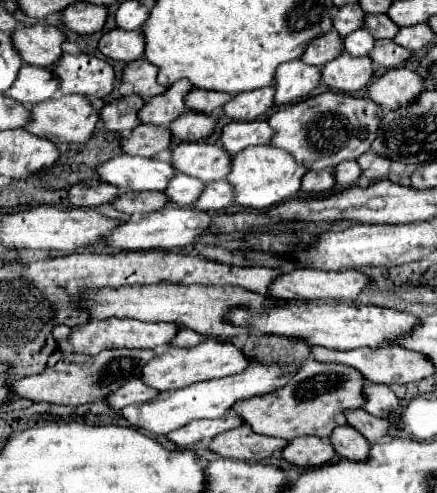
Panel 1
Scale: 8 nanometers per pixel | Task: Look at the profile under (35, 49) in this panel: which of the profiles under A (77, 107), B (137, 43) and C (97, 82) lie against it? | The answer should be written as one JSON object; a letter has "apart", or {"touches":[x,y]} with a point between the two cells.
{"A":"apart","B":"apart","C":{"touches":[57,61]}}

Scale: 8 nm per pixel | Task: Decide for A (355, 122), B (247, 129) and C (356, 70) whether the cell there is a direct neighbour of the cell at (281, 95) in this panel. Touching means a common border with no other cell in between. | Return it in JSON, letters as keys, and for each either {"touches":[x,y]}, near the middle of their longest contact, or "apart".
{"A":{"touches":[292,103]},"B":"apart","C":{"touches":[320,74]}}

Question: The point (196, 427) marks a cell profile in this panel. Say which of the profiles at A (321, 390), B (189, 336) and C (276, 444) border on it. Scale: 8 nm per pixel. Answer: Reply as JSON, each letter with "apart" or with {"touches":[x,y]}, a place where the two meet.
{"A":{"touches":[239,416]},"B":"apart","C":{"touches":[228,430]}}

